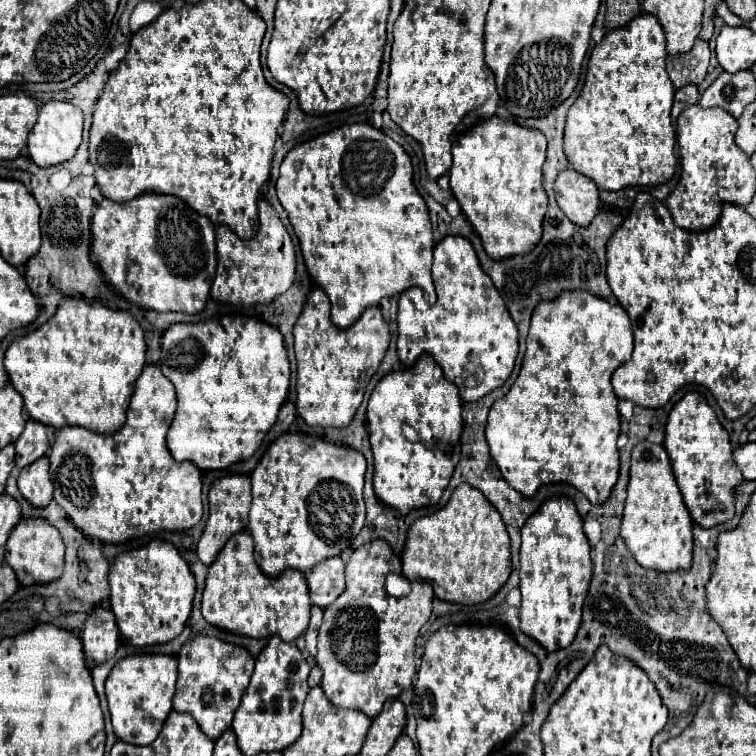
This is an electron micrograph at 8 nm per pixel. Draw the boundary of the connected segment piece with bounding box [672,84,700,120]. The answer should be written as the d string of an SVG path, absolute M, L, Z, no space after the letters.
M686 84L680 90L676 90L674 106L672 106L672 120L676 120L684 108L696 104L698 98L700 98L700 92L698 92L698 86L694 86L694 84Z

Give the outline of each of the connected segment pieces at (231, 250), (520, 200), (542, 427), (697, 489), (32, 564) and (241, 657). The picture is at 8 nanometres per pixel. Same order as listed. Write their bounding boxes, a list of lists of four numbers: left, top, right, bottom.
[[212,202,296,306],[450,116,548,260],[486,292,632,504],[664,392,742,528],[4,518,64,586],[174,634,254,740]]

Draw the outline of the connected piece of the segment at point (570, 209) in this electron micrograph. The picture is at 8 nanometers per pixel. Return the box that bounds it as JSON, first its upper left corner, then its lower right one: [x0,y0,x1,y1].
[554,168,600,226]

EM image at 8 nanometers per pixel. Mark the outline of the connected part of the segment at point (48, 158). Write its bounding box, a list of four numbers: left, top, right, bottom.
[28,100,82,166]

